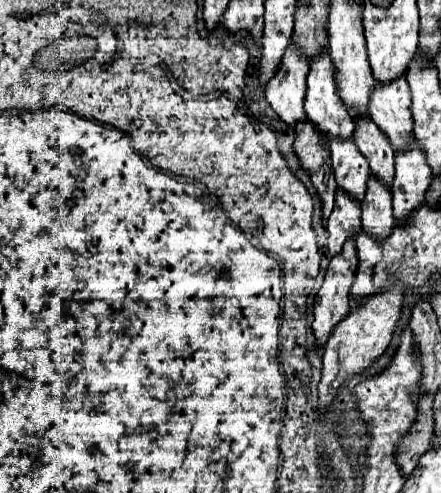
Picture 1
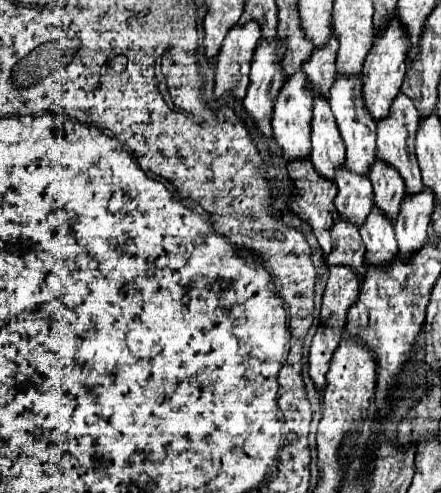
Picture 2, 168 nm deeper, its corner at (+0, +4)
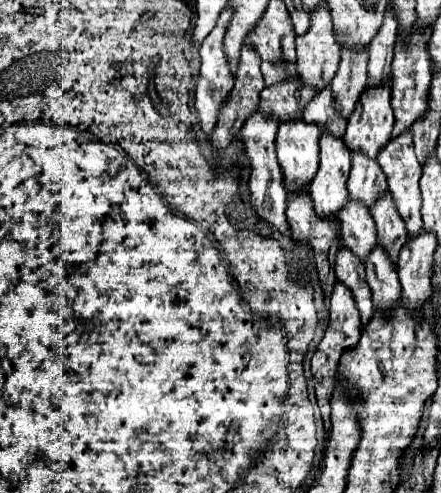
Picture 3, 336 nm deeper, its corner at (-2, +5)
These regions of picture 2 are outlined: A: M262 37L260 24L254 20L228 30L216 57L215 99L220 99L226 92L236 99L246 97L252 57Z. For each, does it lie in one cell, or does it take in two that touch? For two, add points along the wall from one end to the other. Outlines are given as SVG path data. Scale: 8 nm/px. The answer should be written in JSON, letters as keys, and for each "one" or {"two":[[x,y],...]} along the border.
{"A":"one"}

